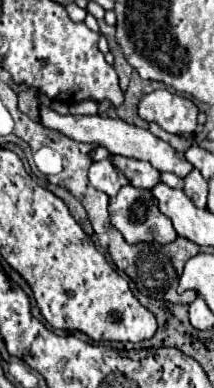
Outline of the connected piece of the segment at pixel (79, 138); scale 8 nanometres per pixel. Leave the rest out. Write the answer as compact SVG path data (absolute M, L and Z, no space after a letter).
M39 105L39 123L45 125L47 129L55 129L55 131L63 133L65 137L69 137L69 139L73 139L77 143L95 143L95 145L105 147L109 153L149 161L157 171L169 171L169 173L175 173L177 177L185 177L189 171L193 171L193 165L185 159L183 153L175 151L169 143L161 141L151 131L135 127L135 125L125 123L121 119L109 119L109 117L101 117L101 115L91 115L91 117L85 117L85 115L61 115L61 113L53 111L47 105Z

